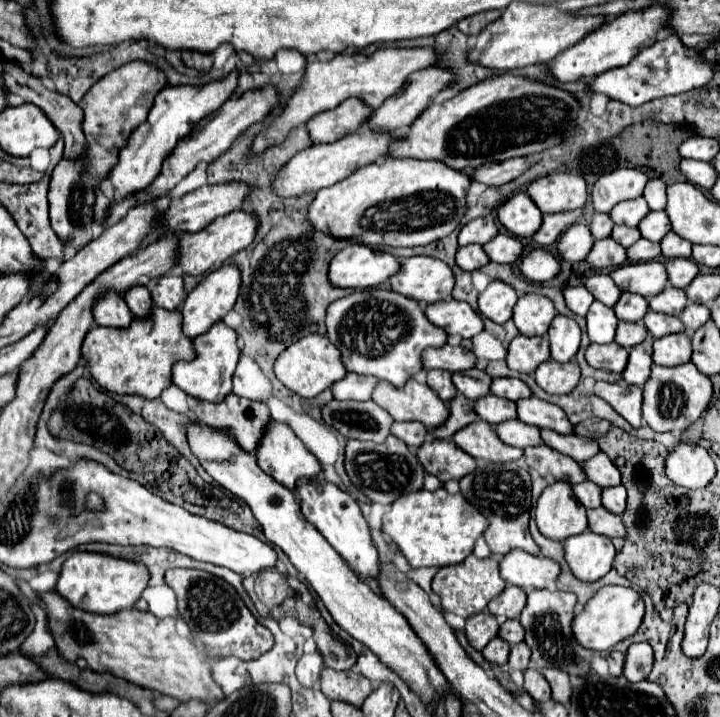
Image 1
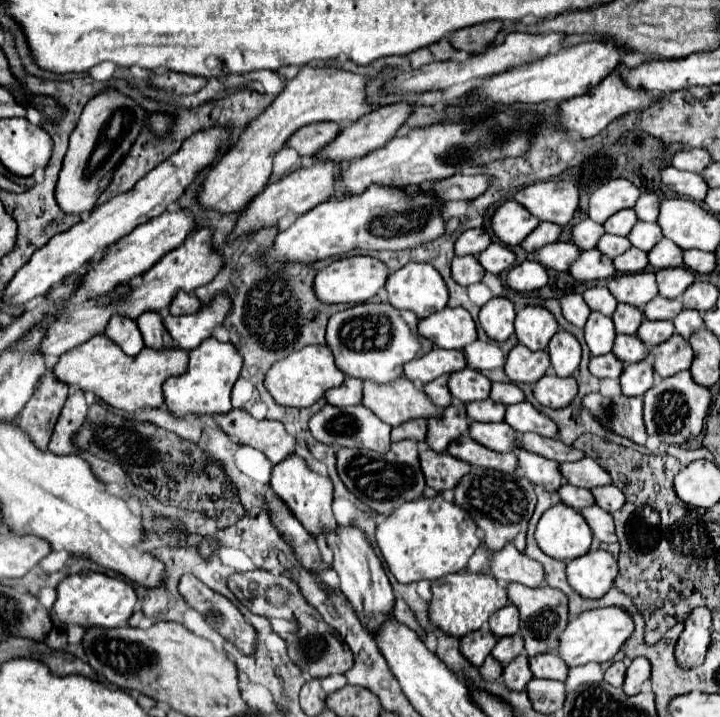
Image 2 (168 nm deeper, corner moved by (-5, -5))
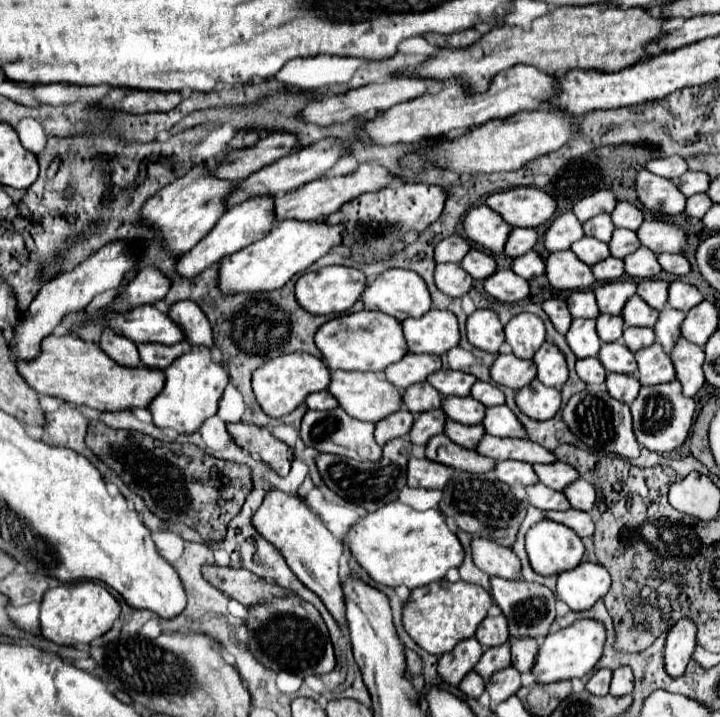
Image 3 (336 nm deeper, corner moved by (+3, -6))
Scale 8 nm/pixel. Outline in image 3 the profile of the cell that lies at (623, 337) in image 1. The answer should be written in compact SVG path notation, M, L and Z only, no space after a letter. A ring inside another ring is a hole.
M604 343L598 353L600 363L610 373L624 373L624 375L636 375L636 361L634 353L622 345L622 343Z

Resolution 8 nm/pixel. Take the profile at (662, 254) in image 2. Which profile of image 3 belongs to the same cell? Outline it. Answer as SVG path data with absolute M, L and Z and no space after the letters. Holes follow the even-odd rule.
M638 247L622 261L624 261L624 273L632 279L652 279L662 271L662 267L656 261L656 253L652 253L648 247Z

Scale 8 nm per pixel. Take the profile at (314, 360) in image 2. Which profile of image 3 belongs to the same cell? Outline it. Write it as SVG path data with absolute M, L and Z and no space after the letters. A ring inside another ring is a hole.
M290 353L290 355L280 355L276 359L266 361L262 367L258 367L252 375L252 389L256 395L256 401L264 409L266 415L270 417L284 417L292 413L304 399L314 393L326 389L330 383L330 371L324 365L322 359L310 355L310 353Z

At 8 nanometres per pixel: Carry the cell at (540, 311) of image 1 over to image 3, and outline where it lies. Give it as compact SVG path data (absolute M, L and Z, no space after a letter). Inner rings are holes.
M518 313L514 315L508 325L504 327L506 343L510 345L512 353L520 359L532 359L534 353L544 343L544 321L532 313Z

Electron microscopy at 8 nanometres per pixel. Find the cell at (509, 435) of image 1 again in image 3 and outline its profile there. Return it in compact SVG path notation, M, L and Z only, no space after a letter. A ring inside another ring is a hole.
M446 419L446 431L444 435L466 449L476 449L478 441L484 437L484 427L482 425L460 425L452 419Z

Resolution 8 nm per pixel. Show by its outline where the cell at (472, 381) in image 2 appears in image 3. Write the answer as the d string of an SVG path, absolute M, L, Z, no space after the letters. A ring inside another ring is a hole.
M440 369L432 375L428 375L430 385L434 385L438 389L440 395L470 395L470 387L474 385L476 377L464 371L452 371L452 369Z

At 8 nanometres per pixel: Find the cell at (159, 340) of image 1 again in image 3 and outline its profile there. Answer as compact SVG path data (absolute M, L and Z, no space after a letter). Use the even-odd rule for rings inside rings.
M48 335L48 339L42 339L40 343L40 355L30 361L16 359L16 369L36 393L60 397L66 403L86 405L98 411L148 407L150 401L164 387L162 371L150 371L144 367L122 367L94 343L86 343L72 335Z

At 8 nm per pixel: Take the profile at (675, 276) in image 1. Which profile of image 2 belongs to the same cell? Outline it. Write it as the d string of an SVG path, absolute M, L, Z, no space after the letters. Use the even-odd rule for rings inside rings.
M678 266L678 268L656 270L656 280L658 280L658 290L664 298L680 298L684 290L694 284L696 276L692 270Z

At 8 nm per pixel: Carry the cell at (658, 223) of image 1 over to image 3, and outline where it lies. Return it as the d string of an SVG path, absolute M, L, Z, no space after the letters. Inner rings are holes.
M616 229L612 233L612 239L610 239L608 247L610 247L610 255L612 257L622 259L624 255L634 253L640 247L640 243L638 243L638 237L636 237L634 231L630 231L630 229Z

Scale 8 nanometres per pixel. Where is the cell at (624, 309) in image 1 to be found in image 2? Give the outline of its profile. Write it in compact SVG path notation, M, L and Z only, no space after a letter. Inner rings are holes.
M618 304L612 320L614 320L614 326L616 326L616 332L618 332L618 334L636 334L638 326L640 326L642 320L644 320L644 314L642 314L642 310L636 308L636 306Z

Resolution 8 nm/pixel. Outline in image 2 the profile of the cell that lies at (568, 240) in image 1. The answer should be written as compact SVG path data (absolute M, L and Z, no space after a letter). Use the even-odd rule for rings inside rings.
M558 240L558 242L538 250L538 262L546 268L566 272L570 268L570 262L574 262L574 258L578 258L578 254L582 254L582 250L578 250L578 246L574 246L572 242Z

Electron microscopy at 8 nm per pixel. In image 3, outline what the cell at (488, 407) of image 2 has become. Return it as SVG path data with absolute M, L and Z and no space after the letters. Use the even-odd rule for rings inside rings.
M444 397L442 399L442 409L446 411L446 417L450 417L456 423L462 425L478 425L484 419L486 407L478 403L472 397Z

